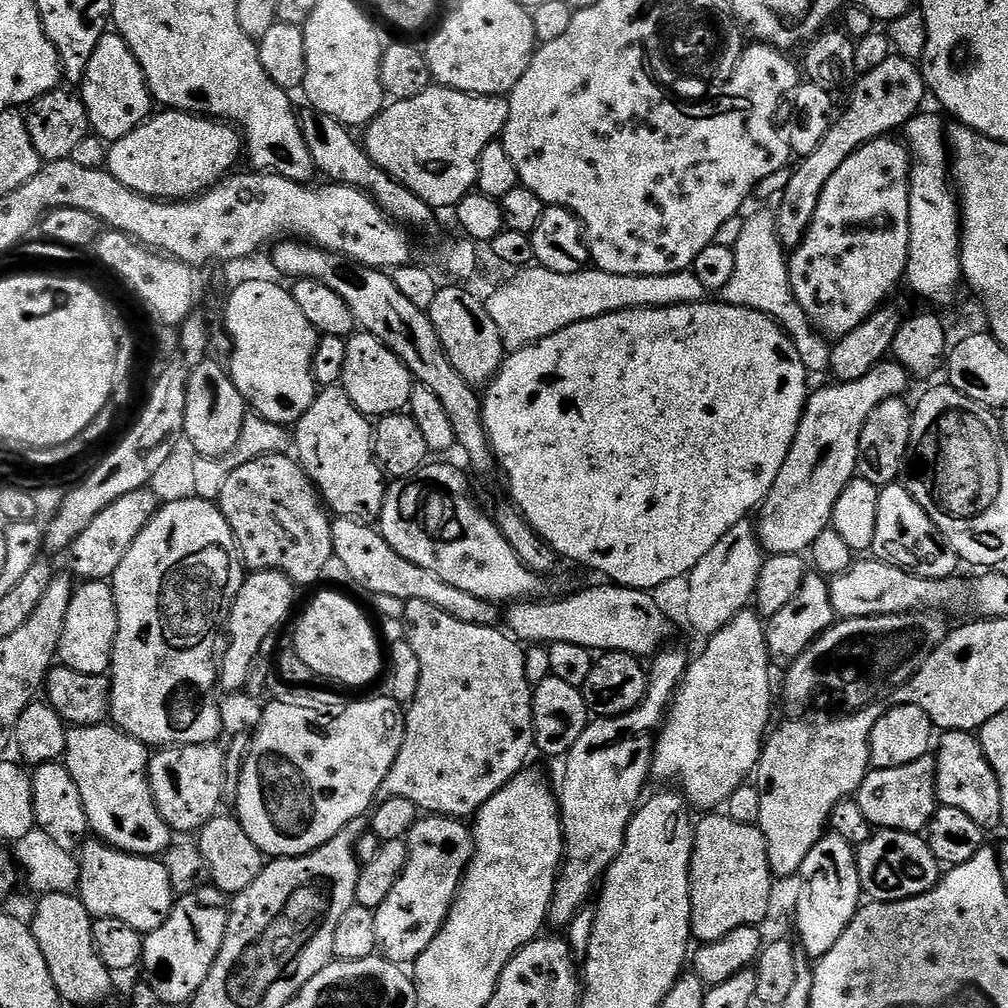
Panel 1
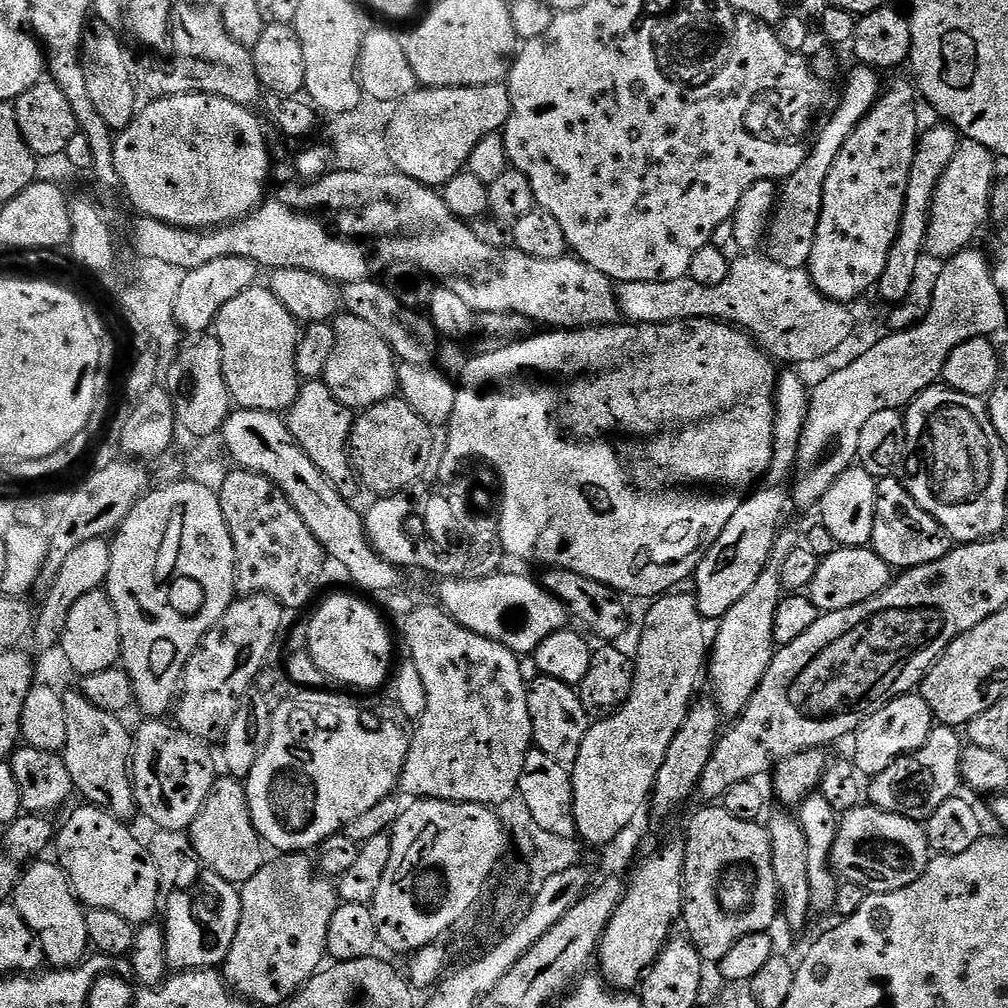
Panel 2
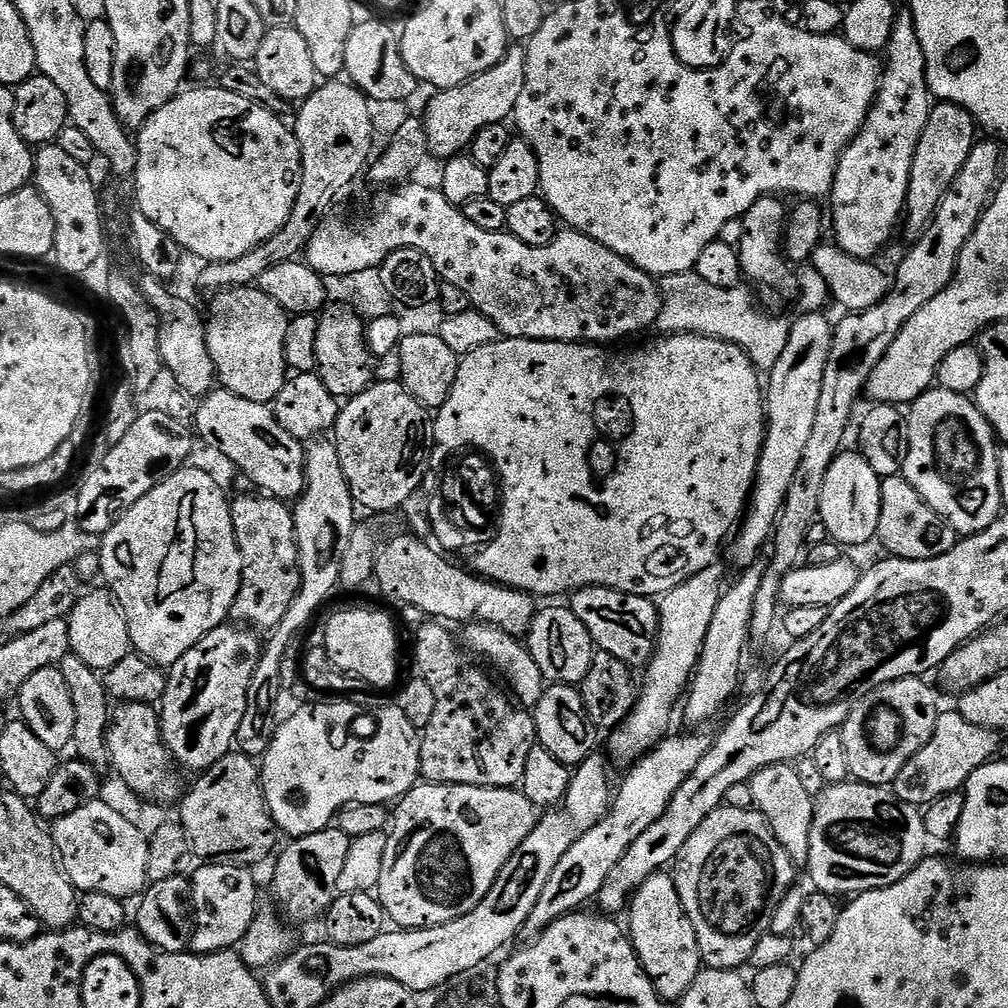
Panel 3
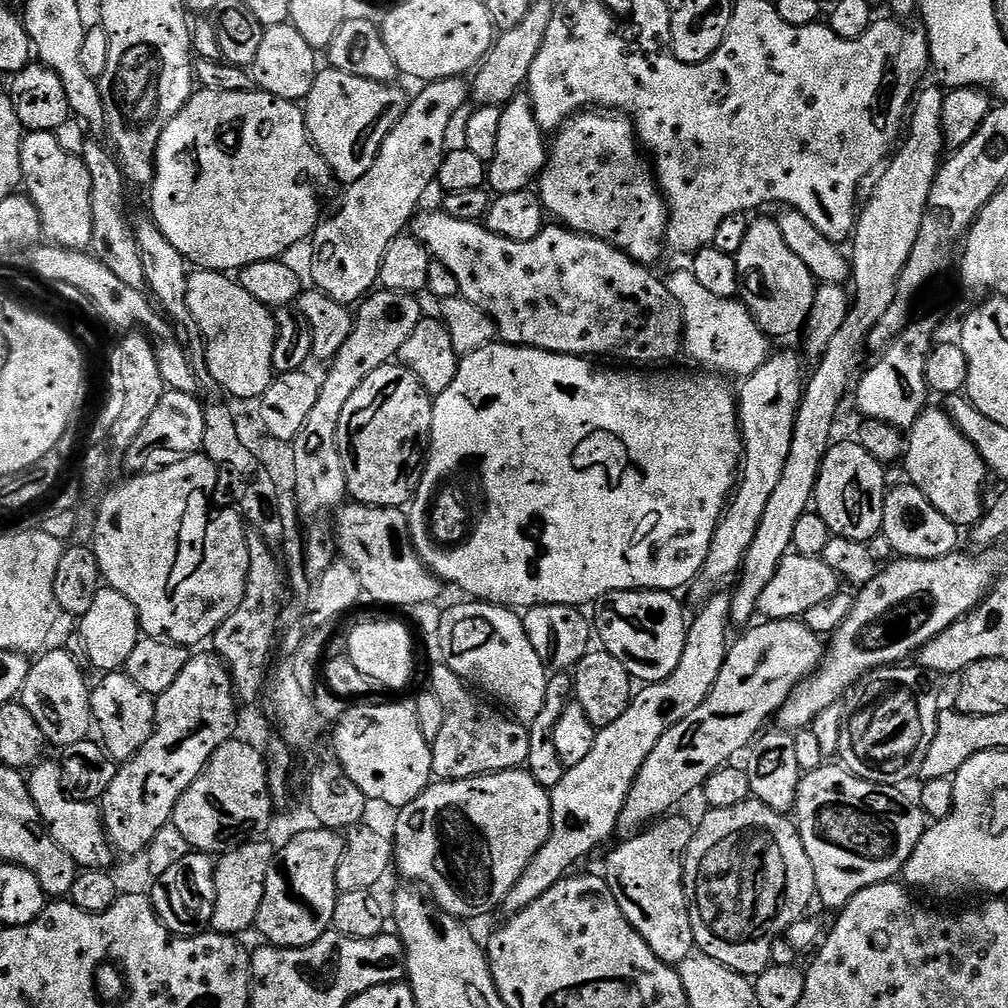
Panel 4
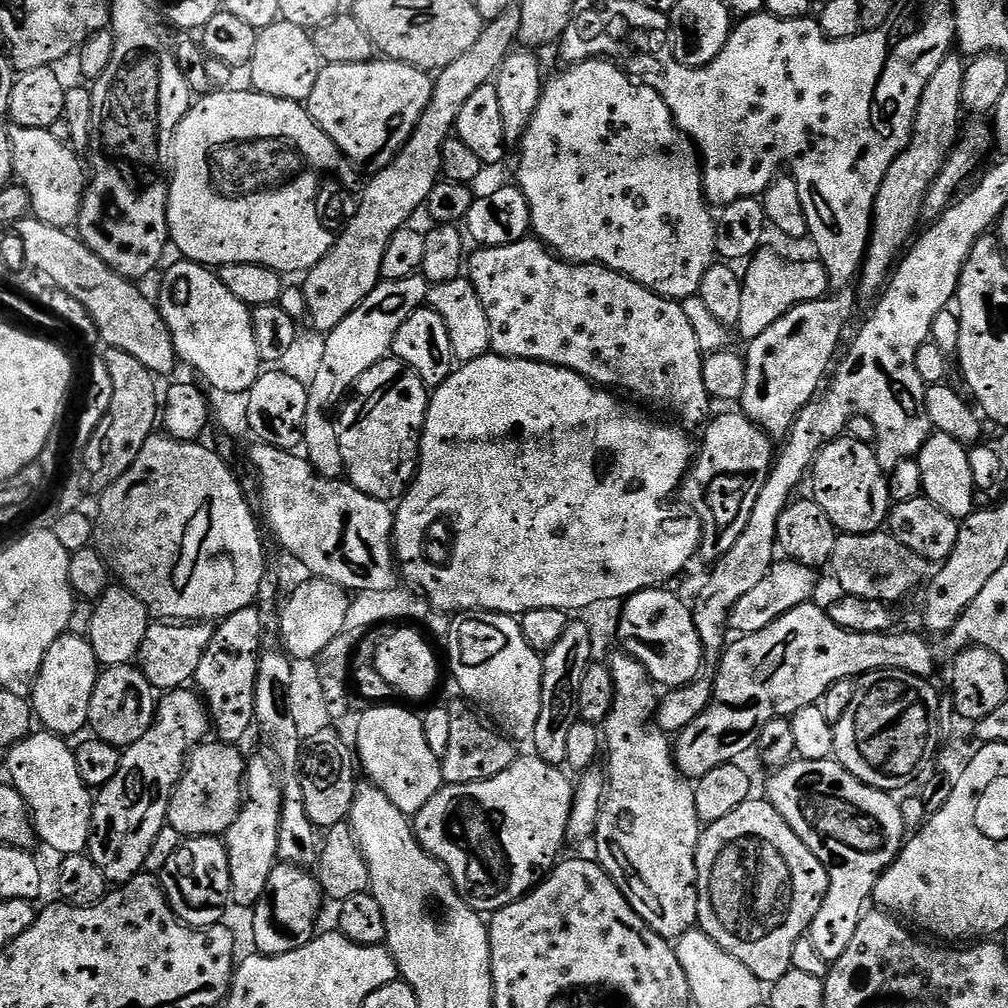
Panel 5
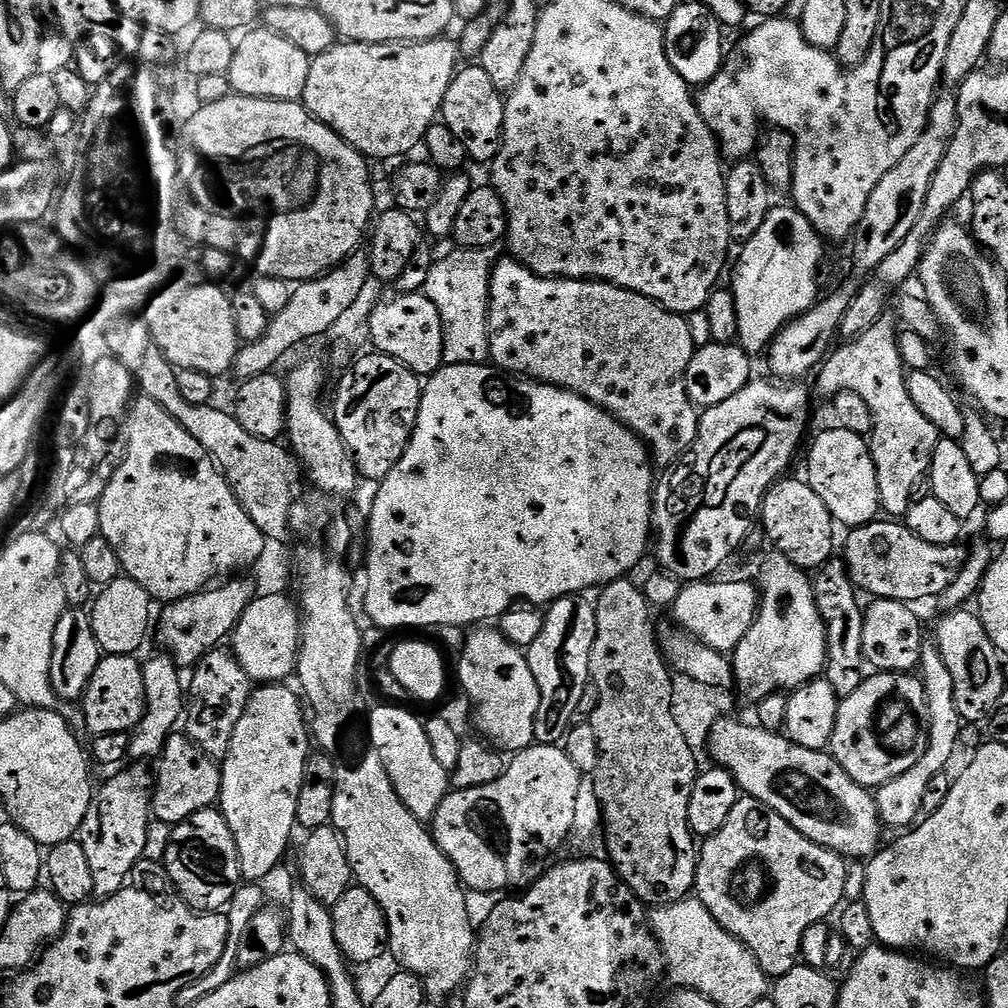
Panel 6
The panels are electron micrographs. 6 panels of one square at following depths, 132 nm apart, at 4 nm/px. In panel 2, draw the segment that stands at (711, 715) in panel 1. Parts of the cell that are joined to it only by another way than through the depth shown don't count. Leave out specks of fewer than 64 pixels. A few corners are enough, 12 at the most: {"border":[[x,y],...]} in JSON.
{"border":[[779,567],[719,621],[718,707],[739,717],[772,665]]}

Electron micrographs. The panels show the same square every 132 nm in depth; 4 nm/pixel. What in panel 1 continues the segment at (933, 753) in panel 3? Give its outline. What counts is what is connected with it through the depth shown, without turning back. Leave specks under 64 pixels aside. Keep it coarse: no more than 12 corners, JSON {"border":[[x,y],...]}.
{"border":[[935,759],[872,768],[854,799],[873,829],[923,833]]}

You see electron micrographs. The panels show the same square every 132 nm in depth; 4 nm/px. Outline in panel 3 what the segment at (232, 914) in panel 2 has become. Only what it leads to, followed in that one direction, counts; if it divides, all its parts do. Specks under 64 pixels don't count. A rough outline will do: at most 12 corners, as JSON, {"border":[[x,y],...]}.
{"border":[[248,866],[192,873],[191,951],[226,952],[258,911]]}

